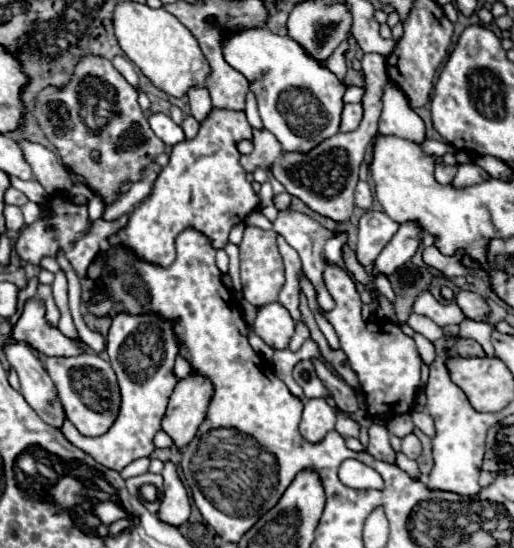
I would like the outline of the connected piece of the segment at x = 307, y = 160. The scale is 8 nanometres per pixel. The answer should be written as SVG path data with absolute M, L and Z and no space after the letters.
M364 54L362 56L362 70L366 74L366 94L362 100L364 106L364 118L360 126L354 132L340 132L328 140L324 140L320 146L316 146L308 154L282 154L278 162L272 166L272 174L278 182L284 184L286 192L292 196L304 198L312 210L316 210L322 216L332 218L334 222L346 222L354 208L354 188L358 182L358 170L364 162L364 154L368 144L378 132L378 118L382 110L382 90L388 82L386 76L386 60L378 54Z

